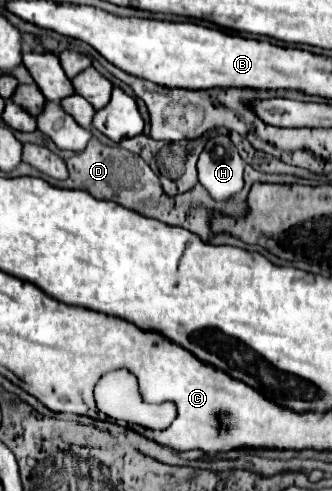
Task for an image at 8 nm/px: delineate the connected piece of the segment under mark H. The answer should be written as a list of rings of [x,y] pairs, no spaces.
[[[216,136],[206,142],[198,160],[198,180],[218,202],[228,202],[244,188],[246,162],[228,136]]]

